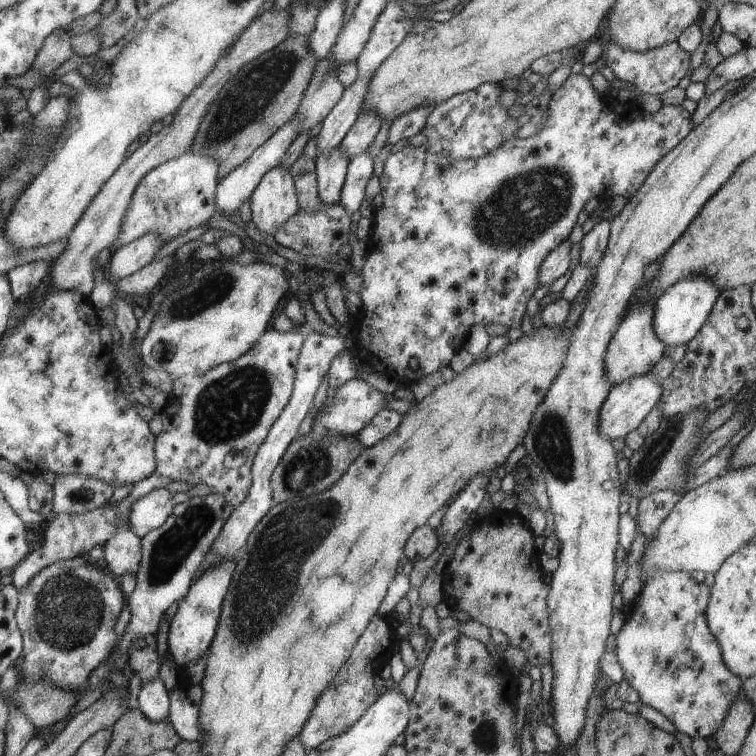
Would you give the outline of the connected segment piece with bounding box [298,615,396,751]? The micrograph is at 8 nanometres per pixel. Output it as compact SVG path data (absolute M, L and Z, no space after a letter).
M376 615L372 619L357 645L353 647L353 653L350 654L341 673L333 679L333 683L321 695L312 716L308 719L308 724L298 735L307 751L316 749L333 737L345 733L361 719L374 702L377 702L379 695L376 690L376 674L396 653L395 637L396 634L392 634L392 628L386 617Z

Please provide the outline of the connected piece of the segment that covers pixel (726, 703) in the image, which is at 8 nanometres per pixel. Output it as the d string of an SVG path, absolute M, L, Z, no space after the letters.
M658 571L643 582L637 597L638 604L616 636L617 662L631 686L638 692L641 703L661 712L676 727L676 730L693 740L714 736L721 729L732 703L738 698L742 680L726 667L716 638L708 628L706 610L710 588L696 582L685 571Z

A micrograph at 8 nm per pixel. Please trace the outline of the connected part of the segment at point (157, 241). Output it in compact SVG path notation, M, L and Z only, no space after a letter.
M147 233L127 246L114 249L110 260L110 280L116 283L152 263L163 245L163 239L157 233Z

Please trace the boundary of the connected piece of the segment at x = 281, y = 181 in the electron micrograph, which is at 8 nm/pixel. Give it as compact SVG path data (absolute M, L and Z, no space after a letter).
M282 165L263 175L249 201L252 222L266 235L277 233L300 210L293 177Z

